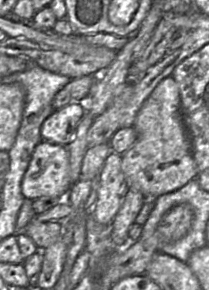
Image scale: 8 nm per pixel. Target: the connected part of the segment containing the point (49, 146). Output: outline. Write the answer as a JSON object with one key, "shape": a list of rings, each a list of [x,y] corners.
{"shape":[[[42,140],[32,154],[21,191],[25,198],[65,198],[72,187],[67,146]]]}

